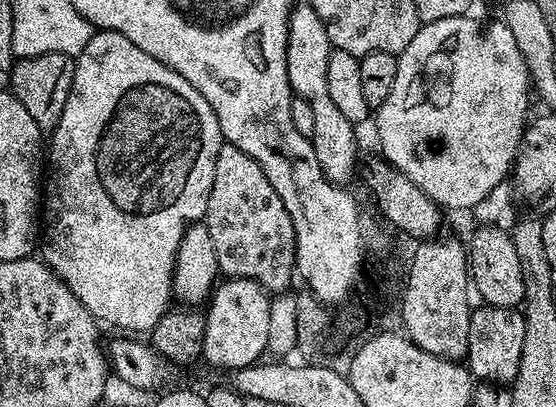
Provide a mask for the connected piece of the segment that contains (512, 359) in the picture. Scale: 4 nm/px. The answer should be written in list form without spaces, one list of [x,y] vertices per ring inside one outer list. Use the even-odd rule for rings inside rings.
[[[482,304],[471,311],[464,363],[475,381],[513,385],[520,370],[520,354],[524,354],[524,315],[518,308]]]

